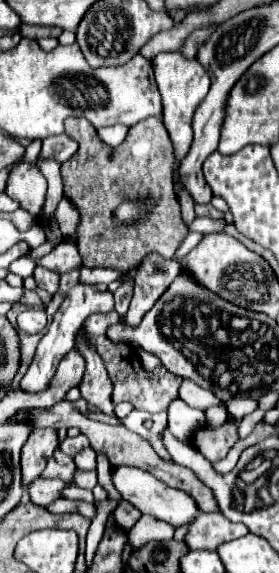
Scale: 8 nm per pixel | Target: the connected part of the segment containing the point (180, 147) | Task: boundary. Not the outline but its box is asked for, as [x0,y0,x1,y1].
[154,52,210,170]

